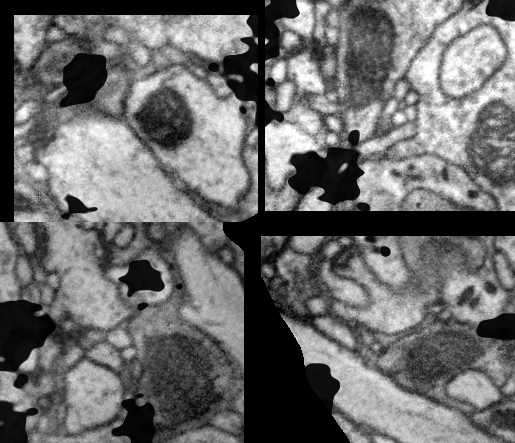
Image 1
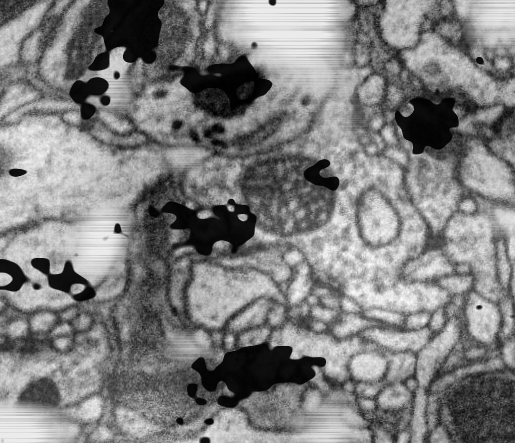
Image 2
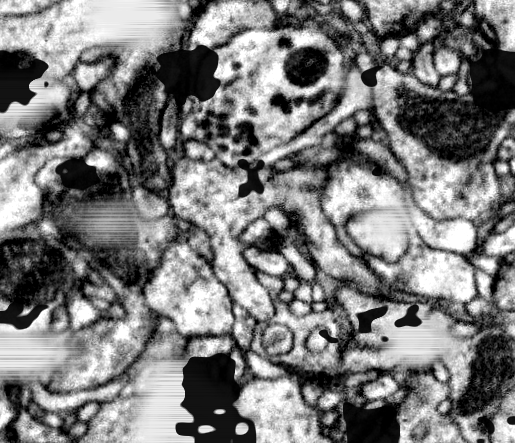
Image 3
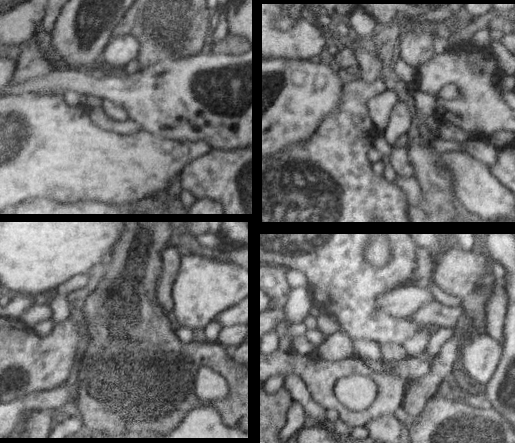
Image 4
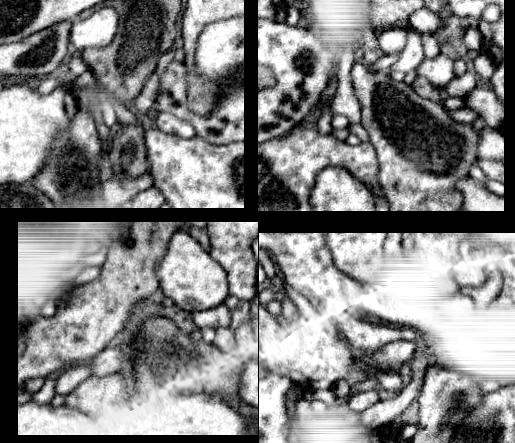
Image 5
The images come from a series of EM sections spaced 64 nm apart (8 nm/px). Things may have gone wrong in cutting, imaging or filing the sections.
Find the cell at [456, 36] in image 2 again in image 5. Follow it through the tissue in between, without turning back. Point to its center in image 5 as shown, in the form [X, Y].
[432, 49]

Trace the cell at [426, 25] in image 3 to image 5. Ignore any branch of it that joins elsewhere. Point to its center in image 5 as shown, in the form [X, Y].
[412, 57]

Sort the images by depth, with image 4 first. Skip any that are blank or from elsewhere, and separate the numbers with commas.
4, 2, 1, 5, 3

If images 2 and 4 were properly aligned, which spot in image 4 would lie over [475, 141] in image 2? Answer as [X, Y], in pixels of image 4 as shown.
[483, 168]

